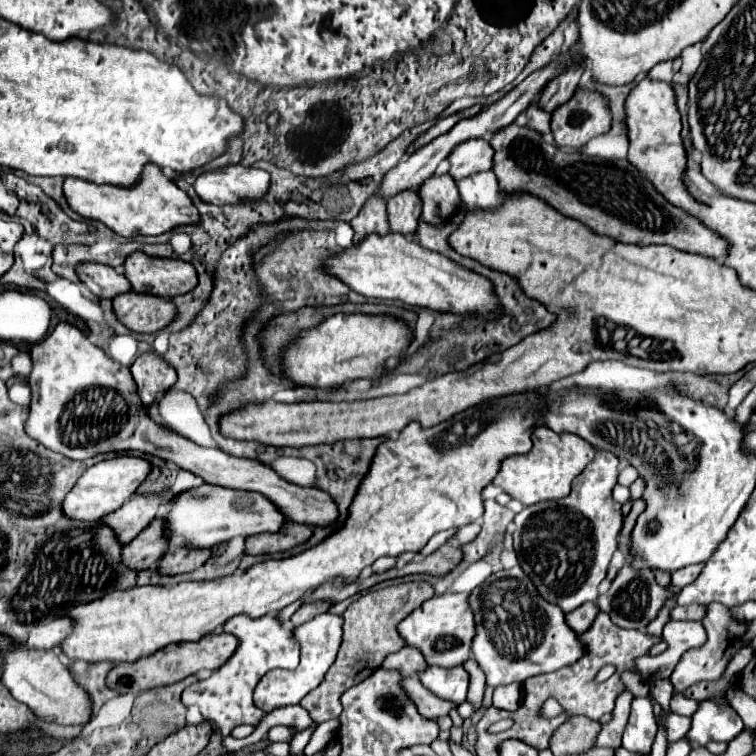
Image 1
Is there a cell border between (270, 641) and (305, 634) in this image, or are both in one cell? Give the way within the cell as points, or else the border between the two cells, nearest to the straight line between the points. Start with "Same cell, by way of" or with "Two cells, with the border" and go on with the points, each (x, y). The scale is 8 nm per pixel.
Two cells, with the border (267, 714), (254, 703), (253, 692), (259, 680), (268, 671), (277, 668), (294, 670), (298, 667), (300, 648), (293, 640), (292, 630)

